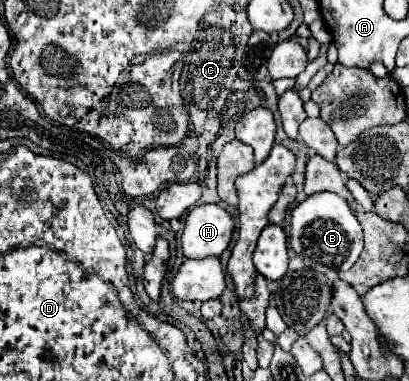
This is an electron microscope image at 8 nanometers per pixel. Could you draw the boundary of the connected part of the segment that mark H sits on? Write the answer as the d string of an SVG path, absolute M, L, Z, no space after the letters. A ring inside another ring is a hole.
M217 204L195 206L185 218L183 254L185 258L221 256L229 248L233 232L235 222L225 208Z

